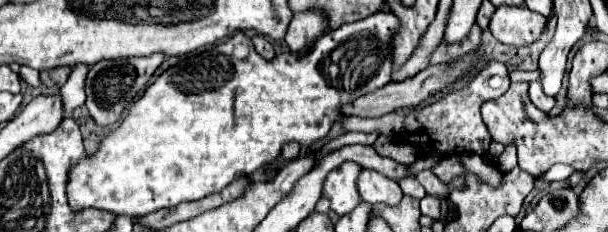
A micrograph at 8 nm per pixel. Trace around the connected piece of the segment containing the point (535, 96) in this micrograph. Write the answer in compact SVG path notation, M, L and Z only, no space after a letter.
M531 82L531 84L529 84L529 98L531 98L531 102L533 102L537 108L543 108L545 112L549 112L549 110L553 108L553 104L555 104L555 100L553 100L551 96L547 96L547 94L543 92L543 88L539 88L539 82Z

